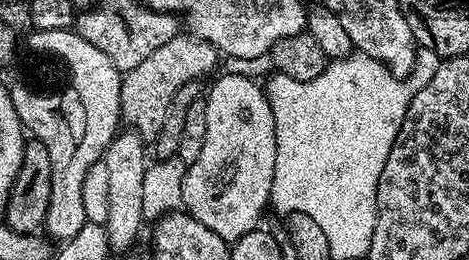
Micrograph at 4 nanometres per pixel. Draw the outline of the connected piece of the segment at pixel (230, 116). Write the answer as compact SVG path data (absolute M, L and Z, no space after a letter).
M226 73L223 77L215 76L213 78L214 86L209 86L208 92L205 94L206 102L206 118L208 119L208 135L204 135L204 148L200 150L200 155L196 159L196 163L186 166L186 174L183 179L183 199L182 204L185 212L191 217L195 217L200 223L204 223L204 227L208 227L208 231L216 231L216 235L220 235L227 243L233 243L236 239L240 239L240 235L248 235L248 231L259 228L262 212L268 209L270 205L270 192L272 191L272 183L274 182L274 172L276 171L276 123L272 119L272 107L266 98L265 88L261 84L257 85L250 77L245 77L242 73Z

